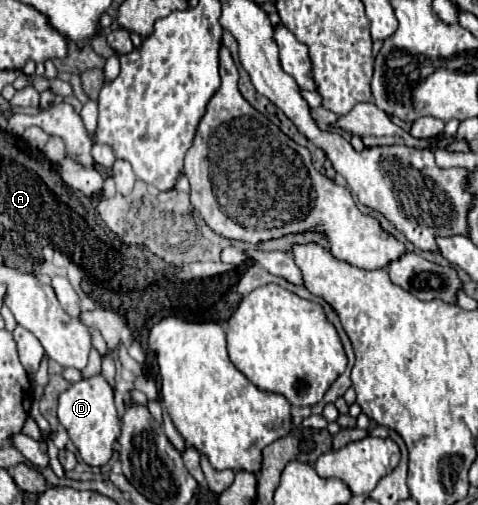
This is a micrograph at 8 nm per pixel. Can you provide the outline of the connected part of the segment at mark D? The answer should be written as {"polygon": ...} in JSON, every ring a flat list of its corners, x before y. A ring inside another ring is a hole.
{"polygon":[[103,373,81,379,63,391,59,395,57,415,87,465,101,467,111,459,113,441,119,437,119,415,113,403,113,387,105,381]]}

